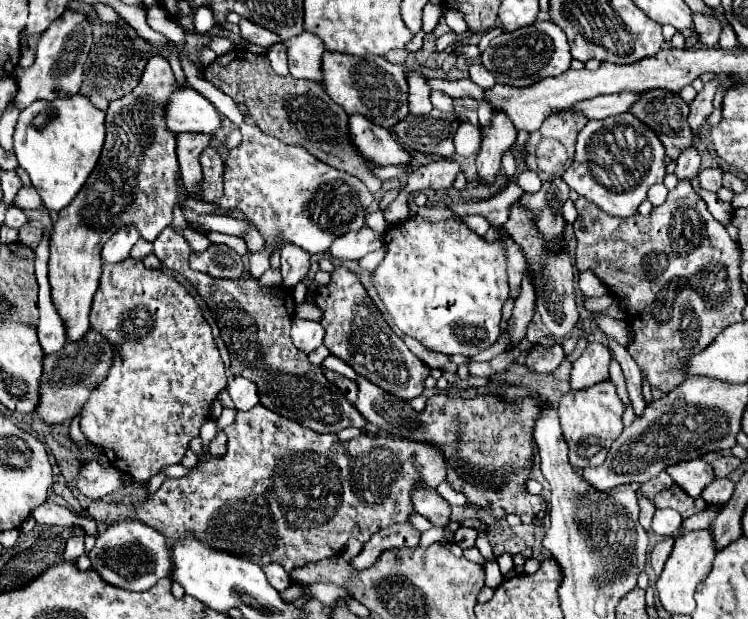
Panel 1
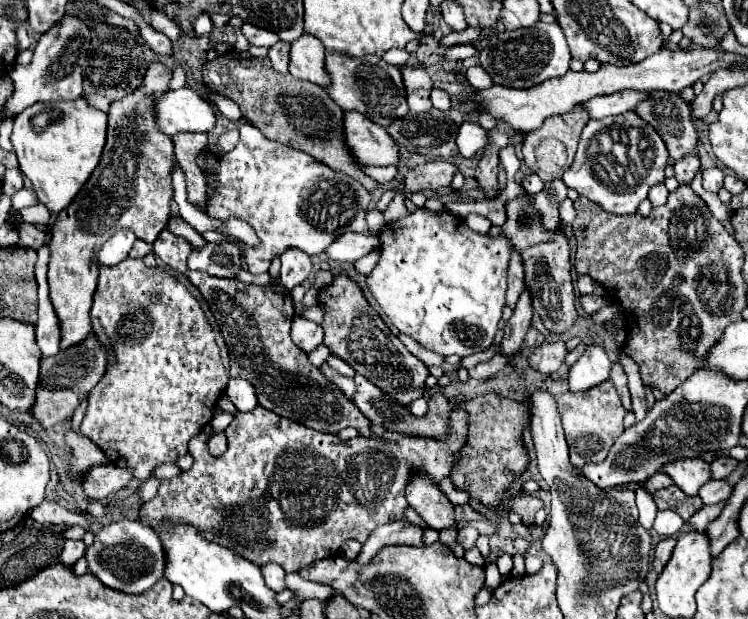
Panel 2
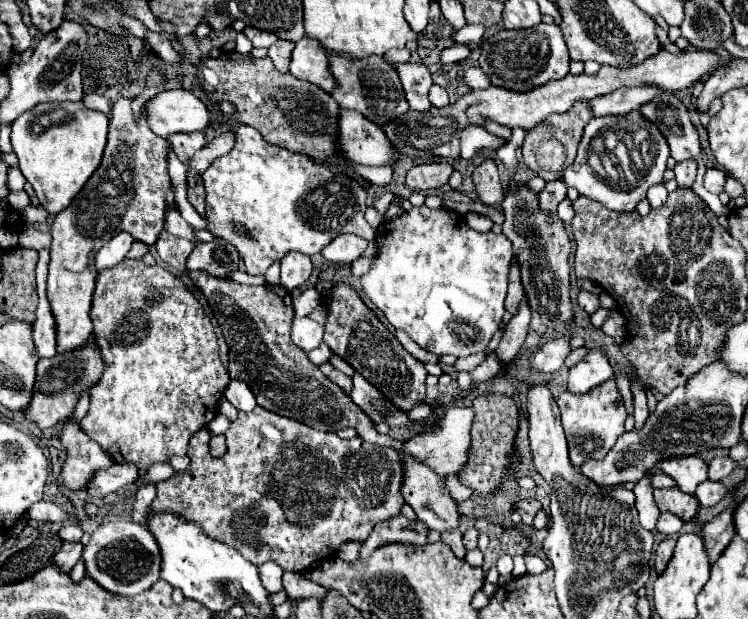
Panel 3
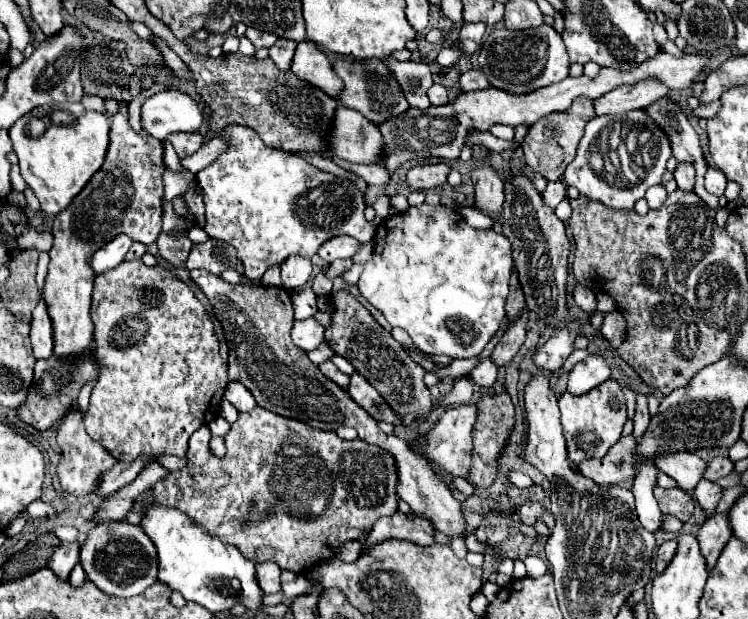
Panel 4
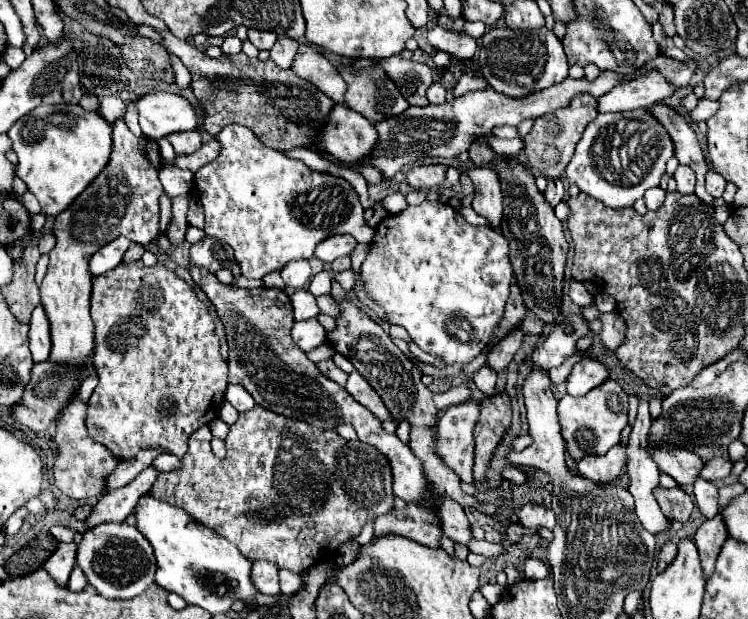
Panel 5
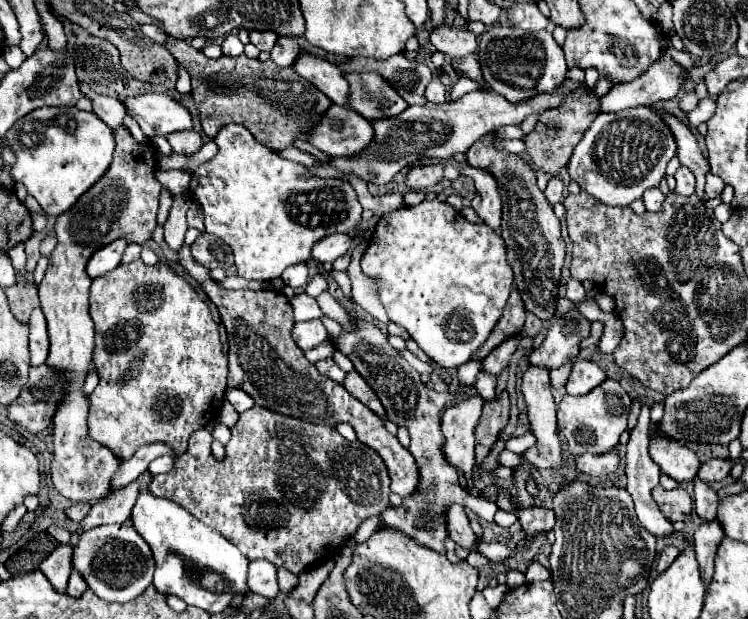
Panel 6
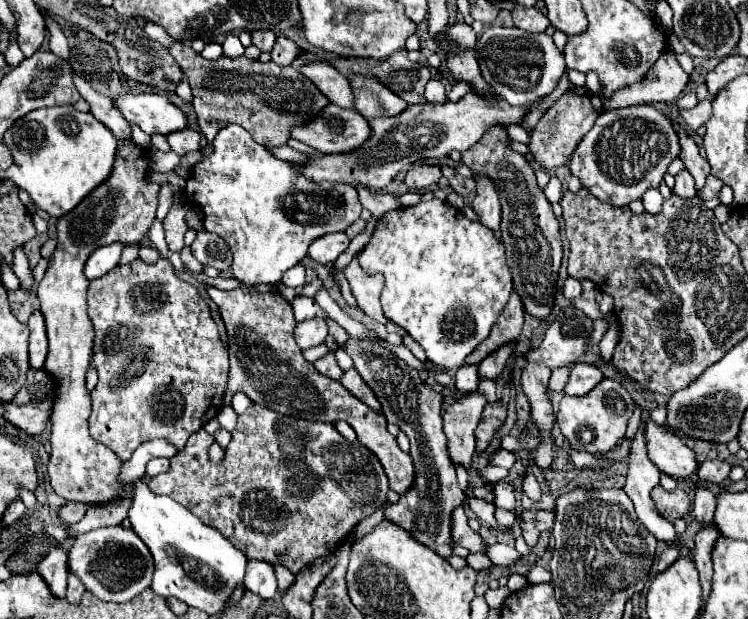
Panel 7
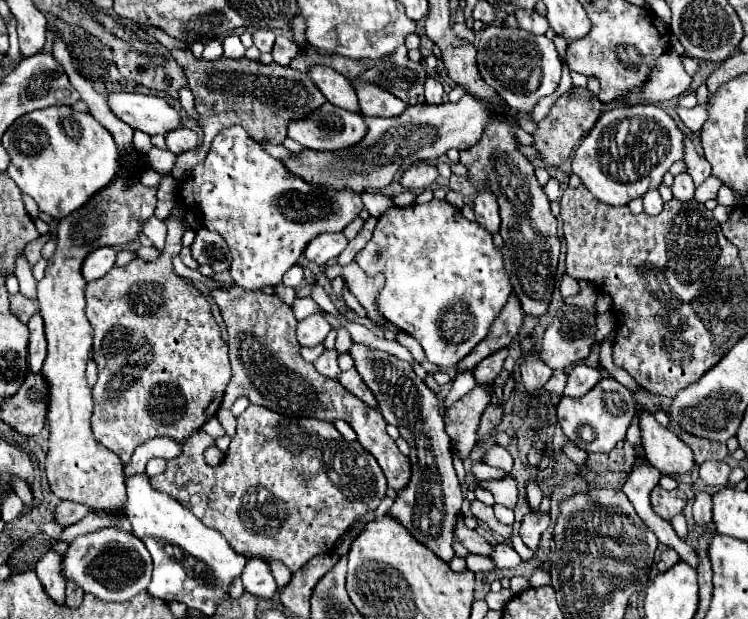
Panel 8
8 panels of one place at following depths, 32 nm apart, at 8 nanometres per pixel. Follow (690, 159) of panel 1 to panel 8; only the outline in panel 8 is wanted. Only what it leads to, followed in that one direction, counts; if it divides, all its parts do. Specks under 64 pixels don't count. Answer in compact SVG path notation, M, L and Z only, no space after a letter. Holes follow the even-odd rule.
M682 172L674 178L672 194L674 194L674 198L680 198L680 200L692 200L694 198L694 182L692 182L692 176L688 172Z

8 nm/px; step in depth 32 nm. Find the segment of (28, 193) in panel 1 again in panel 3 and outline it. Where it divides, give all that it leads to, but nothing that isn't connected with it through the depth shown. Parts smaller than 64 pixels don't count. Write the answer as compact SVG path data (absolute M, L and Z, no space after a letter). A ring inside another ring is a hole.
M20 190L20 192L12 192L12 194L8 194L8 200L10 200L10 204L12 204L12 206L14 206L14 200L16 200L14 210L22 210L22 208L26 208L26 206L30 206L30 204L32 204L30 194L28 194L26 190Z

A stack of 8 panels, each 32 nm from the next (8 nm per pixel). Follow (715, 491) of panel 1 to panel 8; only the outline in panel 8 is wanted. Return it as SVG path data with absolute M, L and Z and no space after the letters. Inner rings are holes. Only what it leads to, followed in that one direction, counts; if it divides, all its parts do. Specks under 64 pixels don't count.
M698 492L694 498L694 522L698 526L706 526L712 522L712 494Z

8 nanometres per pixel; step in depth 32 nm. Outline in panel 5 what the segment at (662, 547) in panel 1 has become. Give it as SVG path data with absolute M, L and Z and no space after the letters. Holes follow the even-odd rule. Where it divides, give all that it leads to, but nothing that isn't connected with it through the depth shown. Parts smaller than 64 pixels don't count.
M666 542L660 552L658 552L658 572L662 572L674 558L676 558L676 544L674 542Z

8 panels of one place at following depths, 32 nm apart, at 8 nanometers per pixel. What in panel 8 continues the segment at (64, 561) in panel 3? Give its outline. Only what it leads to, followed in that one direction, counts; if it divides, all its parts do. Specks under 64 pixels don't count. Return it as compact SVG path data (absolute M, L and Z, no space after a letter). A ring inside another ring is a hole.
M50 550L38 564L36 564L36 574L40 576L40 582L44 588L48 588L48 596L54 600L64 600L64 590L66 590L66 576L62 572L62 560L64 554Z

